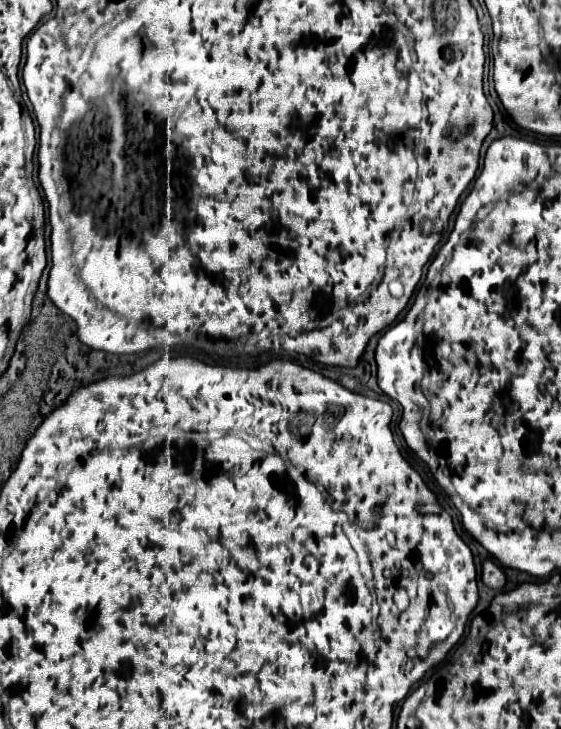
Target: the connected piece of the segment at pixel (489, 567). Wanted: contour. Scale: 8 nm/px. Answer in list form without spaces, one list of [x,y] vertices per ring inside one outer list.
[[[488,559],[482,565],[482,581],[484,581],[484,585],[500,591],[504,587],[504,583],[506,583],[506,575],[492,559]]]

